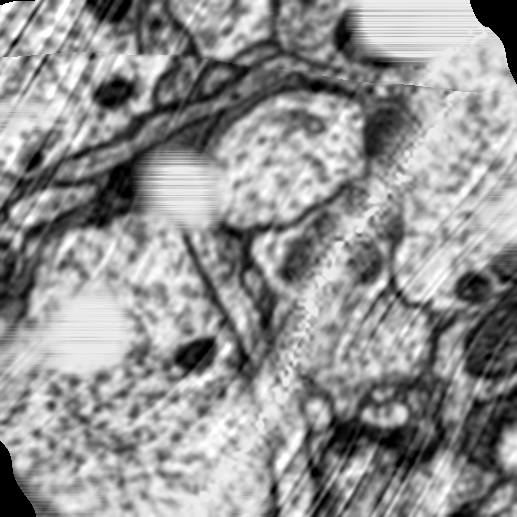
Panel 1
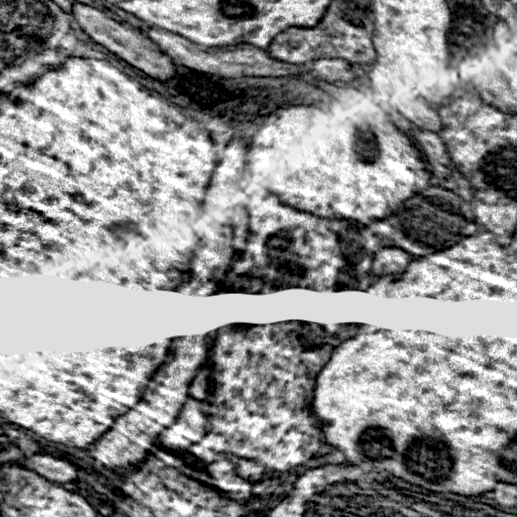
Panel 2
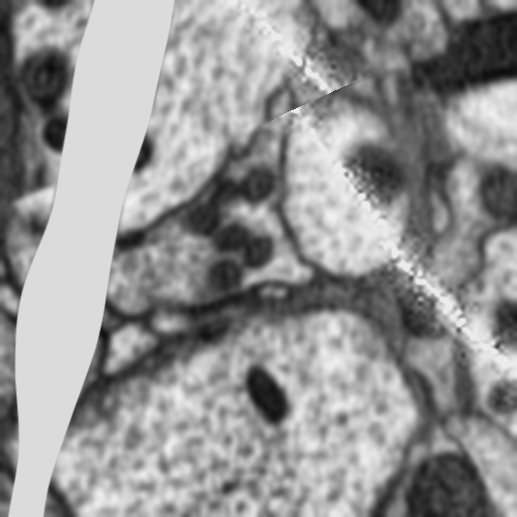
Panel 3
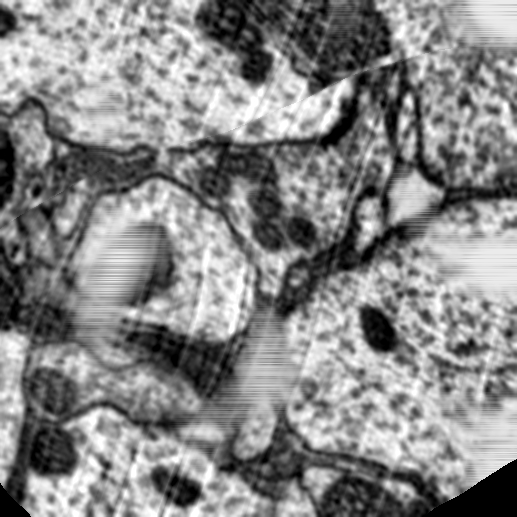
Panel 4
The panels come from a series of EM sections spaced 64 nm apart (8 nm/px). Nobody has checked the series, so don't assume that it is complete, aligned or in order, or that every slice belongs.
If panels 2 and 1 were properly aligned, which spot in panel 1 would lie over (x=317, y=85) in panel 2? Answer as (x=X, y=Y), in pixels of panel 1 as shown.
(x=216, y=105)

